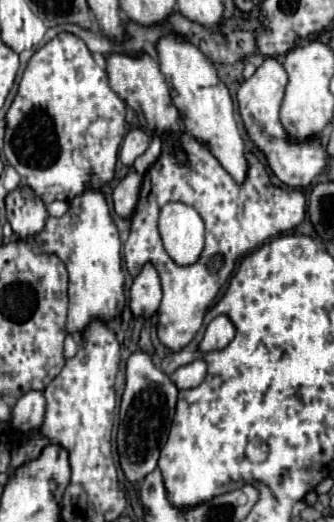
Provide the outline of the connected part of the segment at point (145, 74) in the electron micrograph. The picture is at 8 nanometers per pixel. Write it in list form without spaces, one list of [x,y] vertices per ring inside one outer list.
[[[111,52],[105,56],[105,60],[107,60],[105,72],[107,72],[111,88],[137,112],[141,124],[145,128],[153,130],[161,138],[169,130],[173,132],[173,136],[177,136],[177,132],[181,132],[181,116],[171,102],[169,88],[167,88],[167,82],[163,78],[161,70],[159,70],[157,60],[147,52],[143,52],[139,56],[127,56],[123,52]]]

